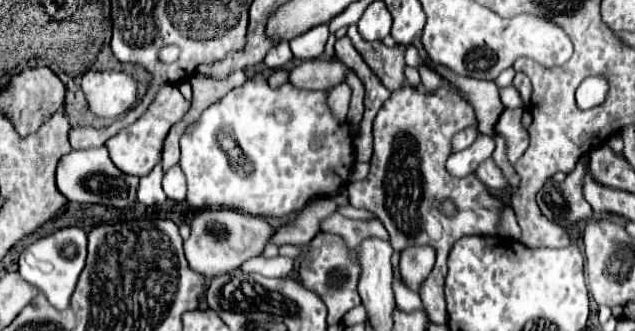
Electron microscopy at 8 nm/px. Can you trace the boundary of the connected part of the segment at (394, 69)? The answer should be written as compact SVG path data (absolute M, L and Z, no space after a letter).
M356 25L348 27L348 37L354 43L356 51L362 55L366 65L378 75L382 85L390 91L398 89L404 83L404 49L398 47L386 47L382 41L368 43L360 37Z

